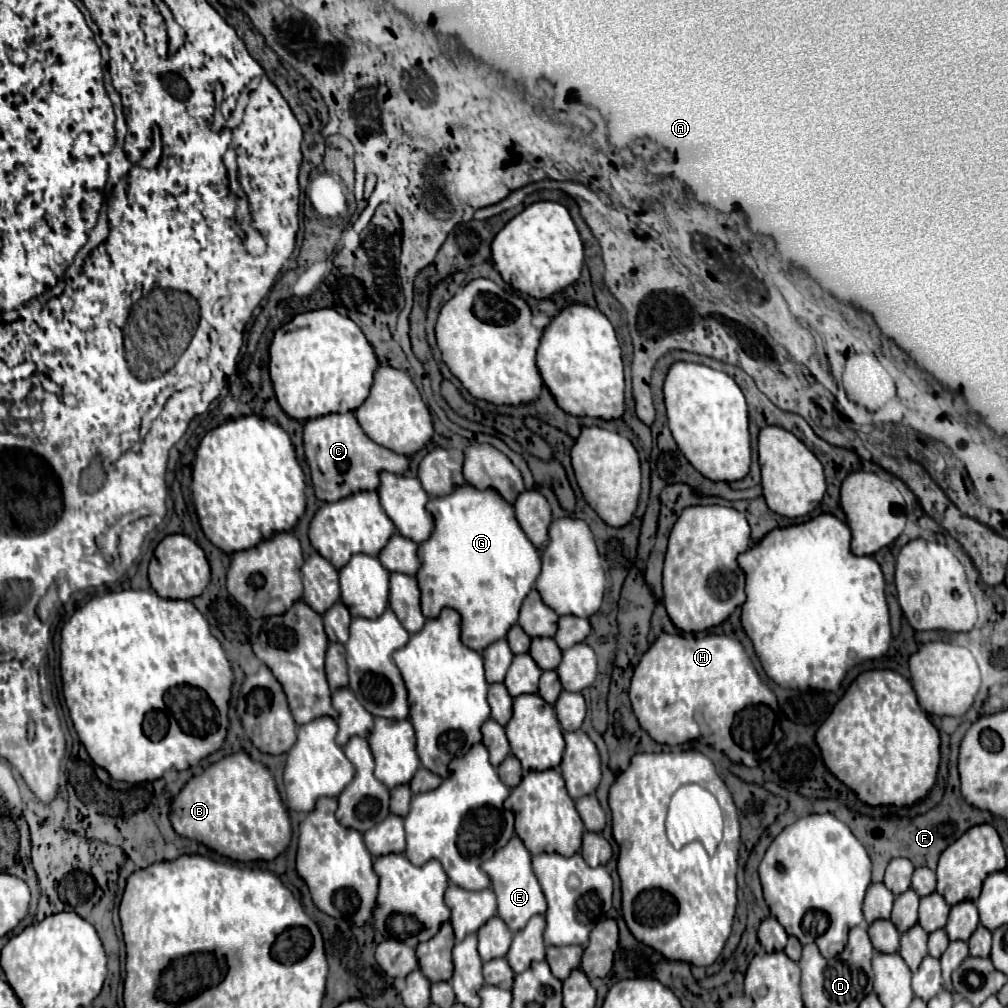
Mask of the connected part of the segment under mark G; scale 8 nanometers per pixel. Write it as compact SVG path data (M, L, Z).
M464 483L440 499L430 499L426 509L434 519L434 531L428 541L420 543L420 571L416 573L416 581L420 587L422 615L426 619L434 619L444 607L456 609L462 619L462 643L474 651L482 651L490 643L504 639L508 629L516 625L520 605L540 573L540 555L520 529L514 517L514 507L492 489L480 491Z

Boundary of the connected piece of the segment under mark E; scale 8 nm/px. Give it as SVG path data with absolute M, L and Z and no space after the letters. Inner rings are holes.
M512 837L504 847L500 847L500 851L496 851L496 855L492 855L492 859L484 861L480 865L480 869L492 881L492 889L498 897L498 917L504 919L504 923L508 925L508 929L512 933L520 931L532 915L546 913L546 899L544 899L544 893L538 885L538 879L532 871L530 853L518 837Z

